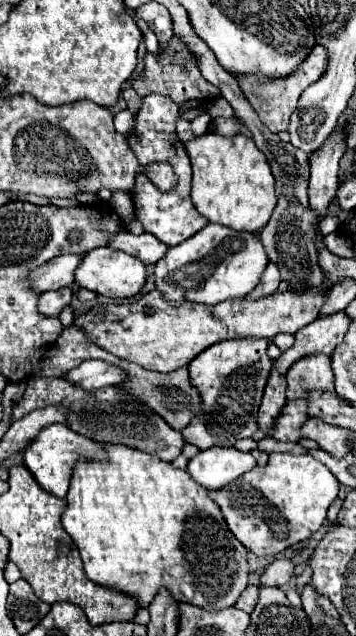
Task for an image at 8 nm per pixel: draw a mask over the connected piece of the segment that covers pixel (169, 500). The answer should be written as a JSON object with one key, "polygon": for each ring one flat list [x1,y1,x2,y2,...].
{"polygon":[[97,442,97,444,103,448,105,458,103,460,81,458,75,464,73,476,71,476,71,486,67,492,67,510,63,512,63,518,61,518,65,532,73,538,73,542,77,544,77,548,81,552,81,560,83,560,87,578,97,584,105,584,107,588,115,588,115,590,135,596,141,606,149,606,149,602,159,592,159,588,167,588,177,602,189,602,189,604,197,604,197,606,209,608,209,610,221,610,221,608,233,606,237,602,239,594,247,588,247,576,249,576,247,548,229,532,225,518,221,514,221,508,209,498,209,490,199,486,185,470,175,468,171,462,159,460,157,456,151,456,147,452,141,452,141,450,135,450,129,446,119,446,119,444,107,444,107,442]]}

